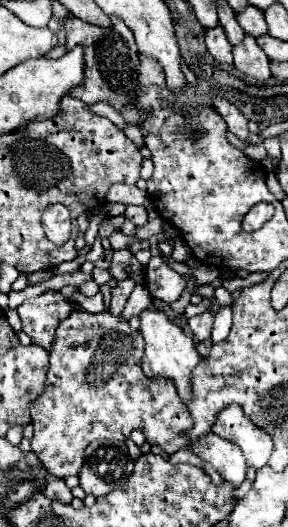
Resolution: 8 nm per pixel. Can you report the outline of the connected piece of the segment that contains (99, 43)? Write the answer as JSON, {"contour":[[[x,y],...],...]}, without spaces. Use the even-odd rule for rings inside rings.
{"contour":[[[68,16],[64,22],[64,28],[68,32],[66,36],[66,48],[72,50],[76,44],[84,46],[84,84],[74,88],[70,94],[74,98],[80,98],[86,104],[106,102],[116,112],[120,112],[126,104],[134,104],[138,100],[138,48],[134,44],[134,36],[130,28],[120,20],[112,18],[112,28],[100,28],[86,24],[84,20],[78,20],[74,16]]]}

